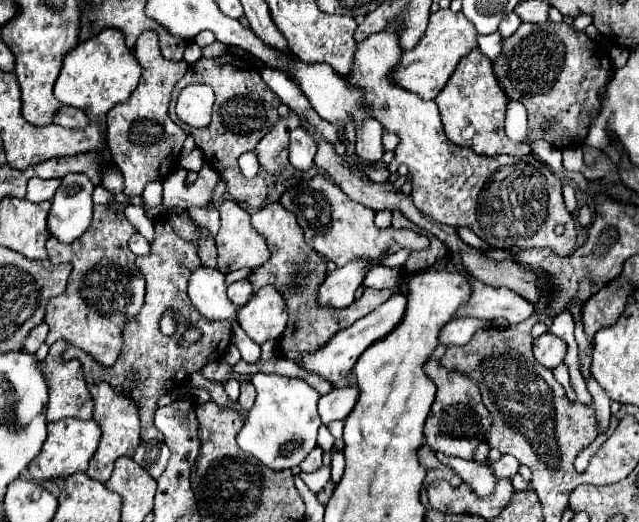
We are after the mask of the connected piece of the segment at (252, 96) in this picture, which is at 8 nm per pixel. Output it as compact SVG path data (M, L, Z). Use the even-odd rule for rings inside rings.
M224 53L222 57L216 57L216 59L200 59L198 63L190 65L188 73L174 87L172 95L174 95L174 99L170 103L170 117L194 137L196 145L204 151L208 165L214 167L222 175L222 179L226 181L228 193L236 201L244 201L252 207L262 207L262 203L266 199L266 184L258 175L251 180L244 179L242 173L238 171L238 157L246 151L252 151L256 147L256 143L268 131L274 129L274 125L280 119L278 113L276 113L278 105L280 105L280 99L260 79L260 75L256 73L256 67L250 61L246 61L246 59L242 59L240 55L234 55L234 53ZM190 83L208 83L216 93L212 123L208 127L202 127L202 129L192 127L190 129L174 113L176 95L182 91L182 87L186 87ZM257 179L259 180L259 187L257 187Z

